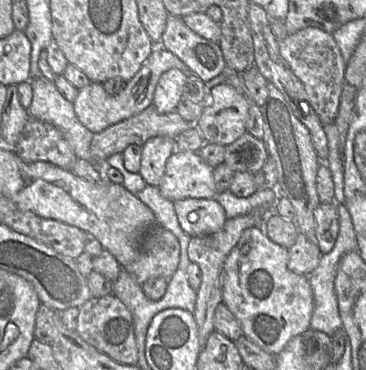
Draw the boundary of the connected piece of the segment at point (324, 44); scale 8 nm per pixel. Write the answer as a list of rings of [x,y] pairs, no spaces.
[[[305,28],[278,41],[279,52],[303,83],[310,103],[322,125],[335,122],[343,89],[347,62],[332,34],[318,28]]]

